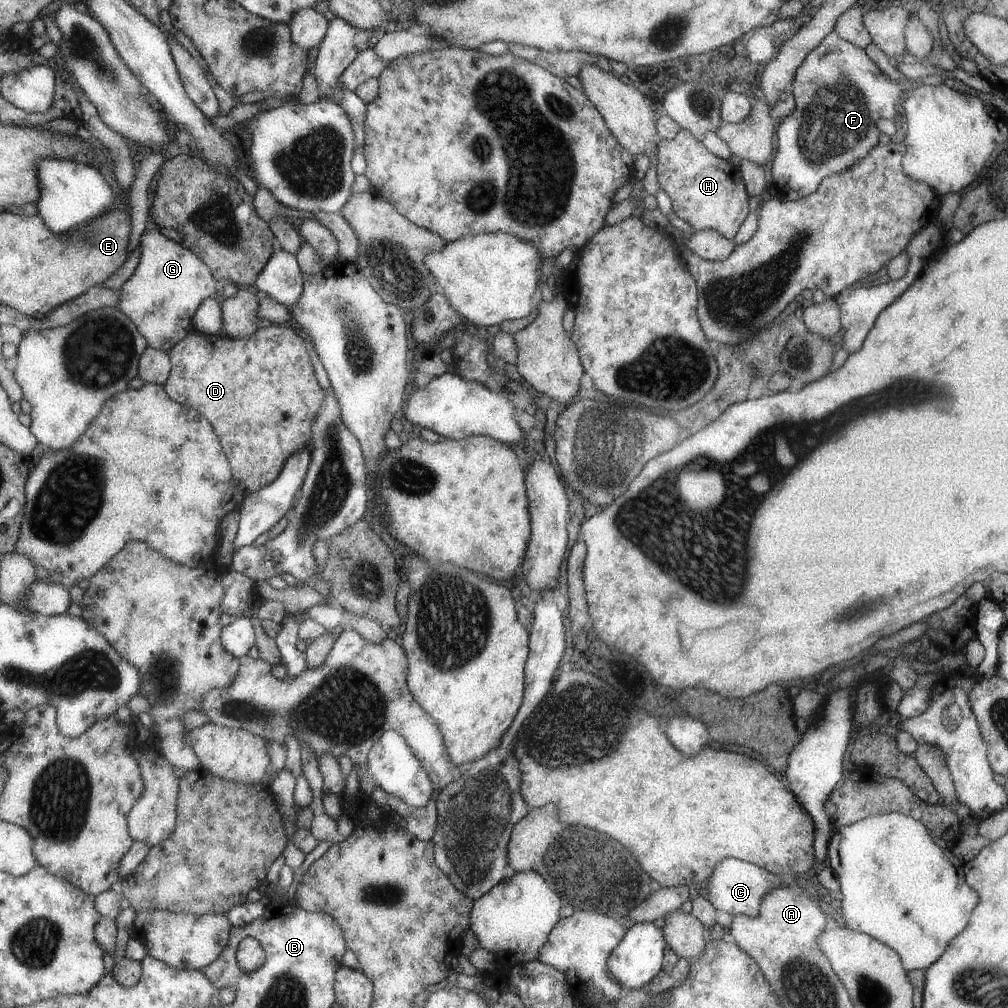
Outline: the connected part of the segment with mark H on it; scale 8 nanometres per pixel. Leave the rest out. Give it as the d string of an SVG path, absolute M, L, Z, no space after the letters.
M680 129L674 138L661 139L657 154L657 180L673 202L673 212L694 231L717 230L731 239L750 214L749 194L740 167L734 161L717 157L689 130Z

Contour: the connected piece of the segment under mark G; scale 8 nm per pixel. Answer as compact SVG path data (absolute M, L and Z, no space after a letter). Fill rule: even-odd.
M152 224L145 229L140 237L139 246L141 255L136 274L123 288L123 299L118 307L128 313L140 328L140 333L146 338L148 347L169 351L177 342L180 342L189 331L194 330L193 318L199 304L208 297L214 296L220 283L214 278L208 265L189 248L178 244L160 233L160 229Z

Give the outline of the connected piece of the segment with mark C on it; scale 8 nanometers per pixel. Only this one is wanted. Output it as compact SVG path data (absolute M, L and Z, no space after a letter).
M728 857L716 865L709 881L706 882L708 887L707 899L717 910L724 910L724 912L728 912L732 916L743 914L755 917L759 915L760 903L763 902L764 895L776 887L787 887L788 879L790 878L780 878L780 876L768 872L755 864Z

